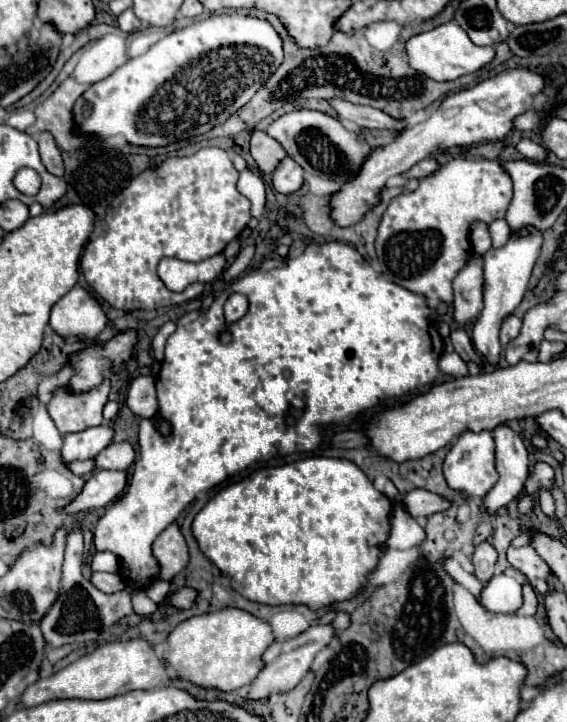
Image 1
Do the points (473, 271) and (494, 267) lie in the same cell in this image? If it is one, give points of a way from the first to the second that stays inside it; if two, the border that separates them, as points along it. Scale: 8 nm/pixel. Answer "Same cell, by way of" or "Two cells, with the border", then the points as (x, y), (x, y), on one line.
Two cells, with the border (472, 323), (481, 314), (481, 311), (484, 307), (483, 295), (485, 288), (485, 278), (484, 261), (482, 256)

